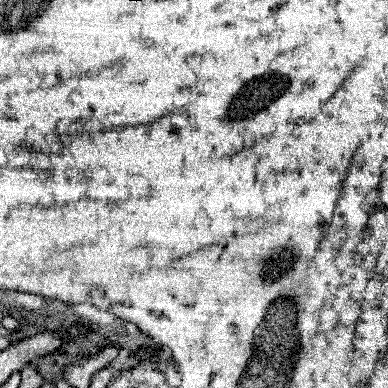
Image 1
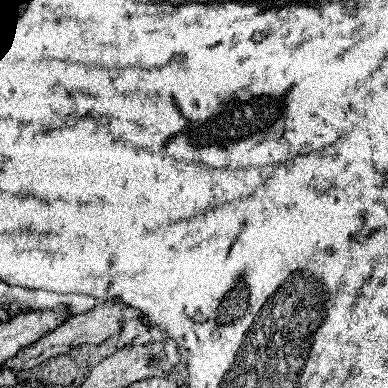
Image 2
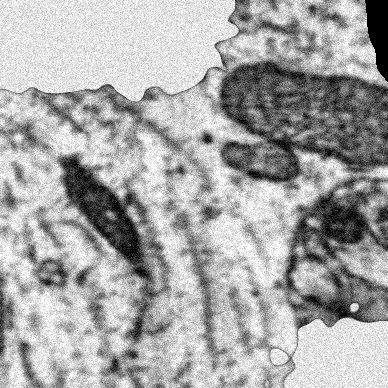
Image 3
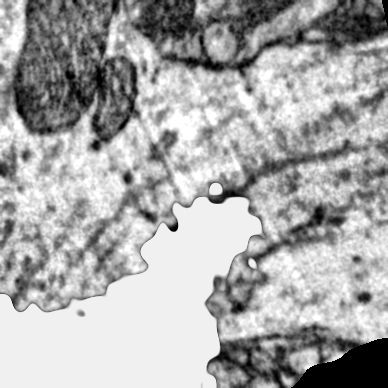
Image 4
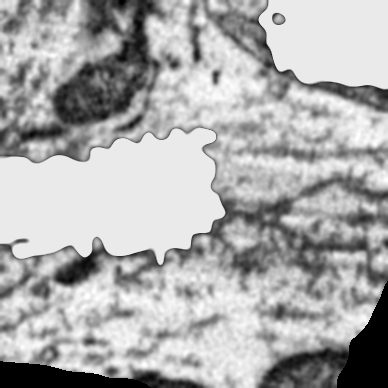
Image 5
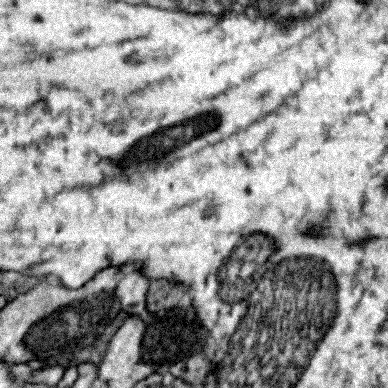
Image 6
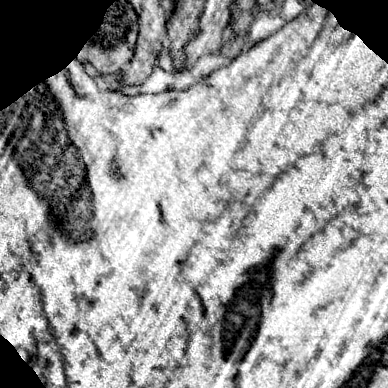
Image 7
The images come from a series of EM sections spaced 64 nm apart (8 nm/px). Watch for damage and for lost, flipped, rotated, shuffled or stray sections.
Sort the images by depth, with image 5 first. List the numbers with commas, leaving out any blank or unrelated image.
5, 1, 7, 2, 3, 4, 6

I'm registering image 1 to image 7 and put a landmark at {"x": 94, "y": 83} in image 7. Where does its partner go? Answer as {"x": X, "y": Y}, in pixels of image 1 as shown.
{"x": 188, "y": 376}

